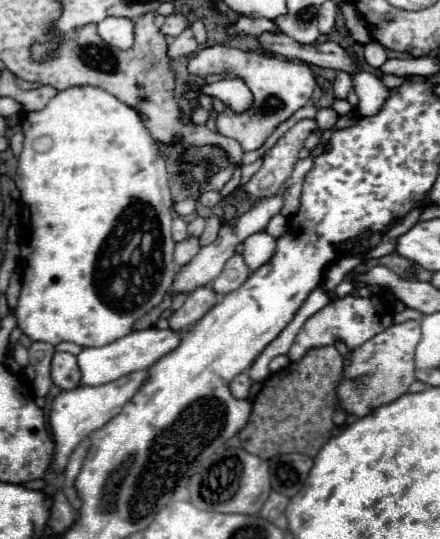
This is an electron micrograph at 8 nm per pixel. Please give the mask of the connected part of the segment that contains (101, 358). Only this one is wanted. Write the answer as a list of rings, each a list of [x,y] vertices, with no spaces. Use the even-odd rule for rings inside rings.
[[[147,328],[147,330],[135,330],[127,336],[117,338],[111,344],[105,344],[99,348],[83,348],[77,354],[77,364],[81,370],[81,386],[101,386],[101,384],[113,382],[125,374],[131,374],[135,370],[147,370],[163,354],[171,352],[179,342],[181,342],[179,332],[173,332],[169,328],[167,330]]]

